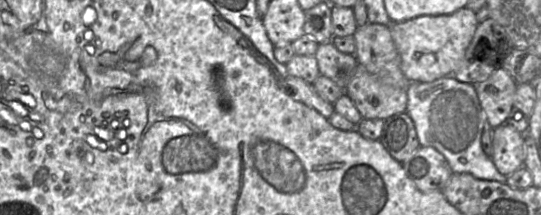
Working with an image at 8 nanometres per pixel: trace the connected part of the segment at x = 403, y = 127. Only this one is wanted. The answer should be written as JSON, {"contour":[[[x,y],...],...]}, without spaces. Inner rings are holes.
{"contour":[[[406,112],[384,120],[380,141],[389,154],[401,163],[420,147],[415,124]]]}

